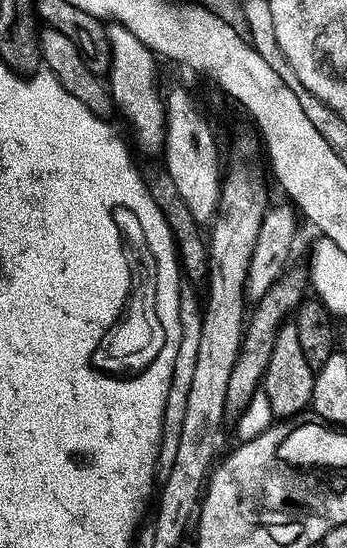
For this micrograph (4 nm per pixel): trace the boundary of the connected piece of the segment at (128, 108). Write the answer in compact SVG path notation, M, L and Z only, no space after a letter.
M111 23L107 27L107 34L113 50L113 64L108 76L111 97L134 128L141 148L159 155L166 146L167 108L166 96L164 90L162 94L158 80L157 55L123 25Z

